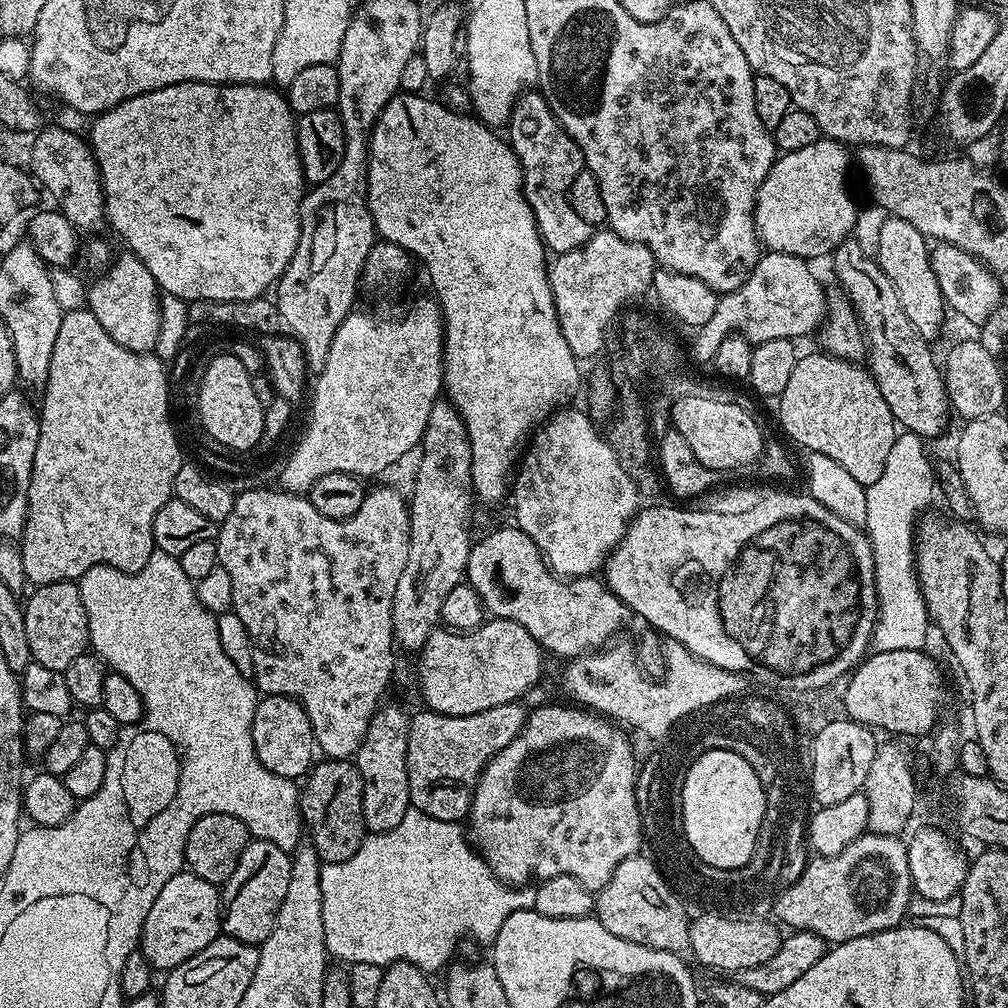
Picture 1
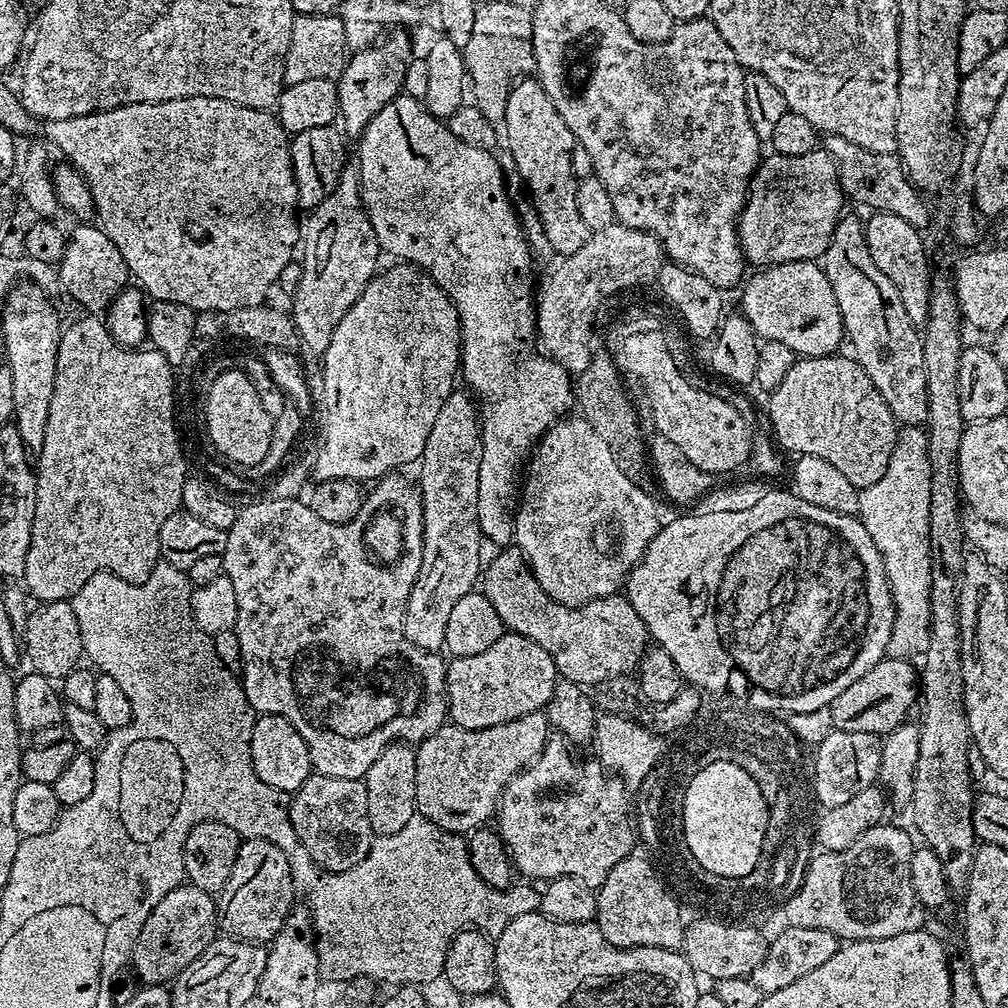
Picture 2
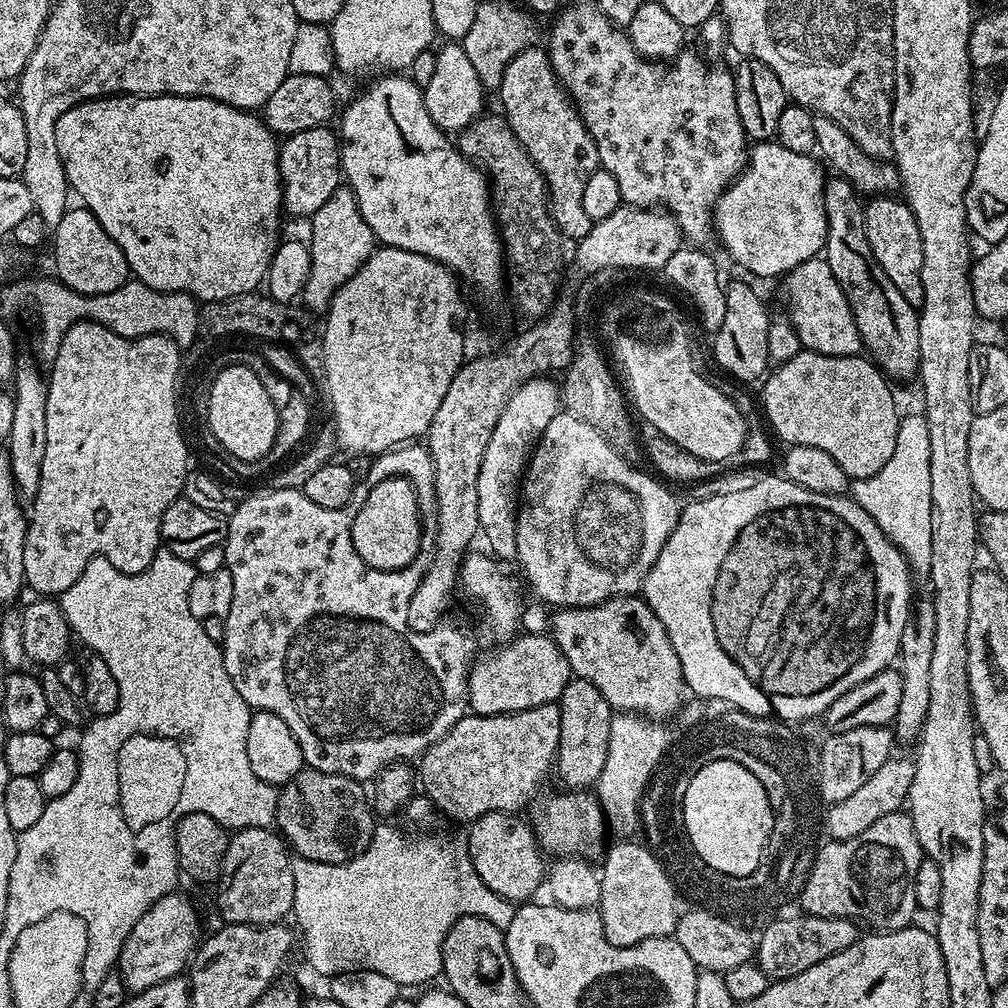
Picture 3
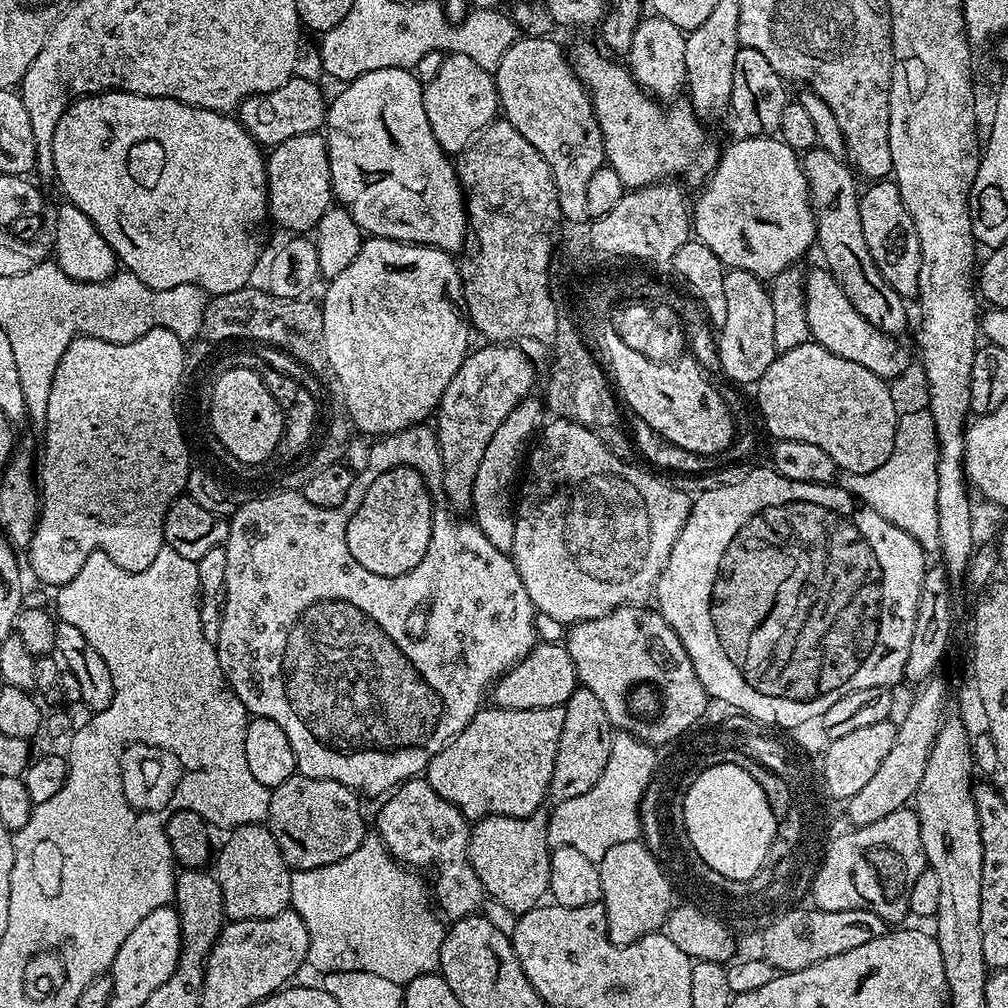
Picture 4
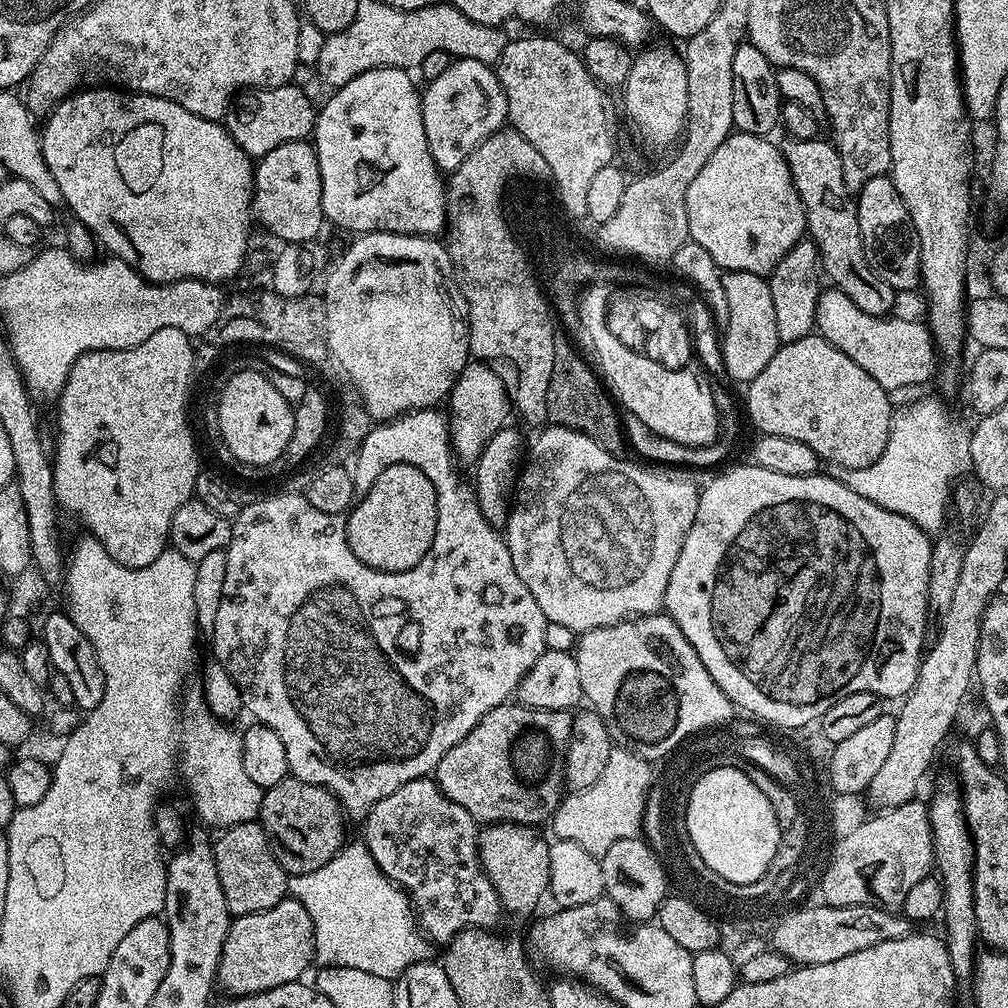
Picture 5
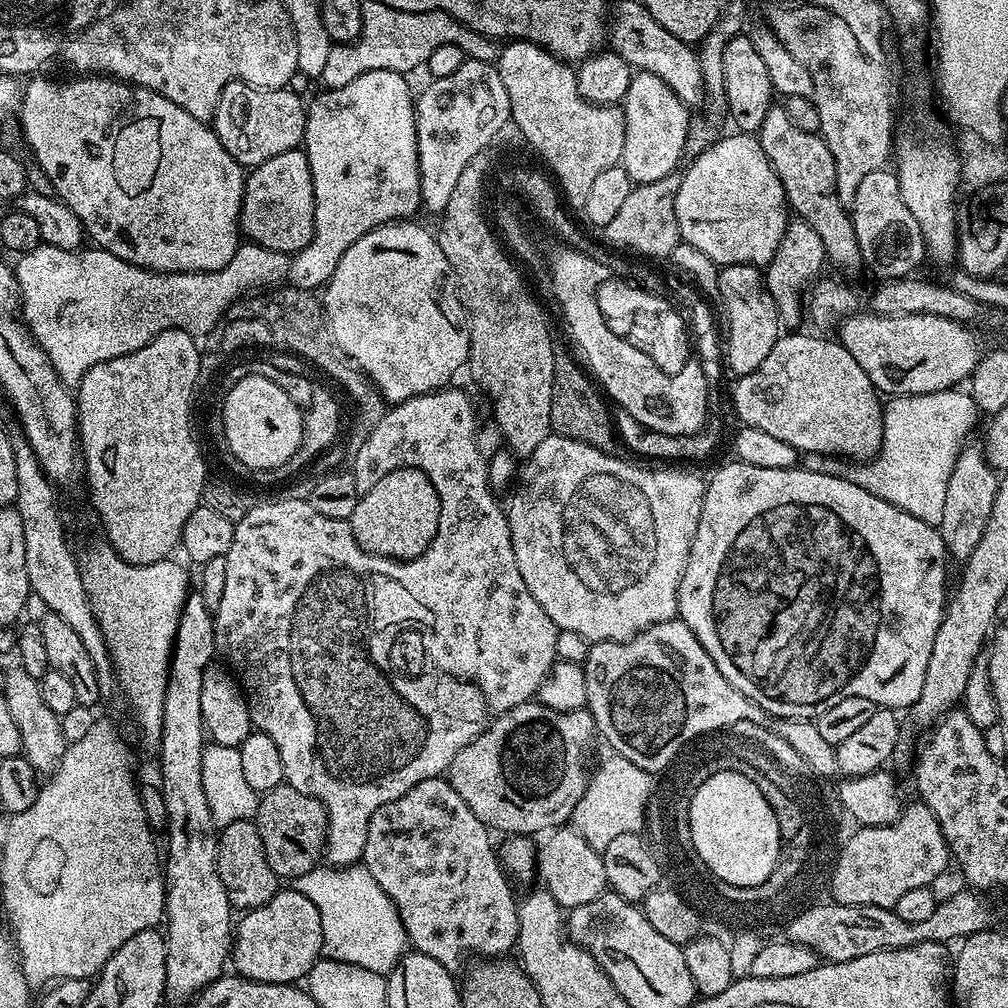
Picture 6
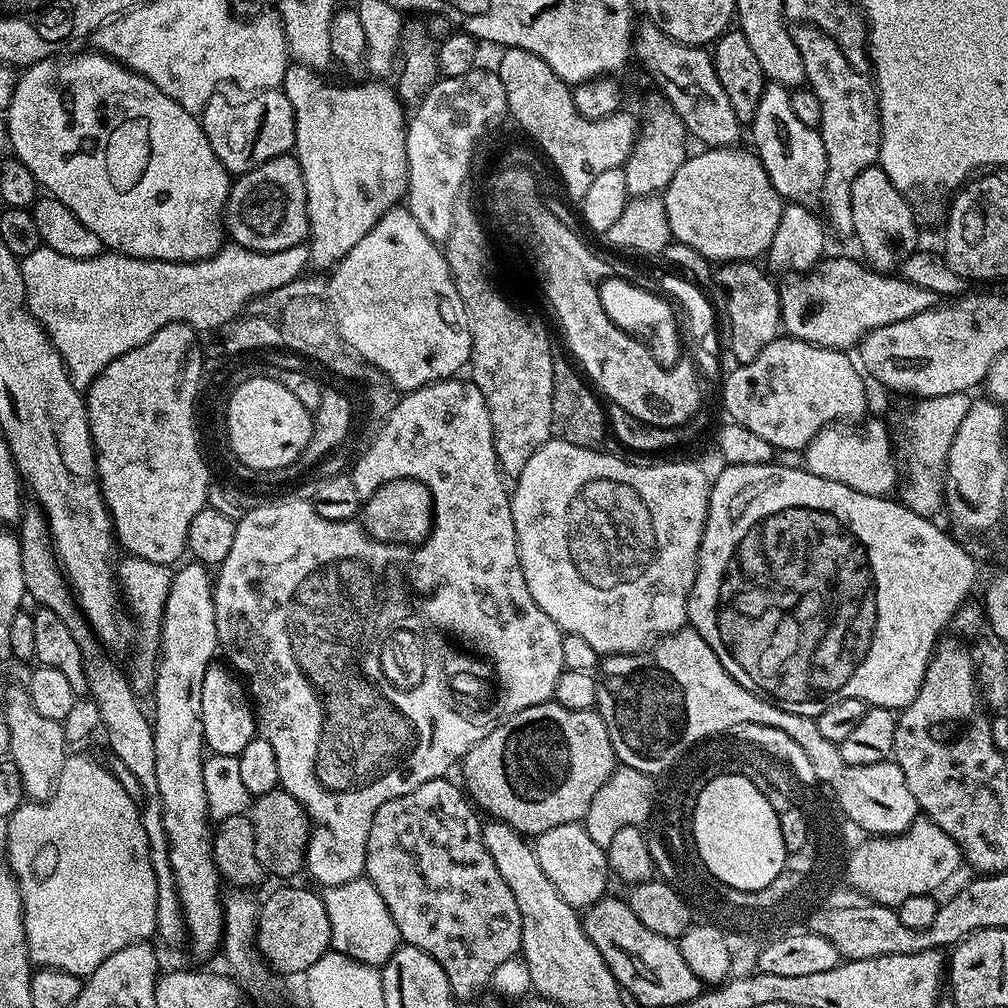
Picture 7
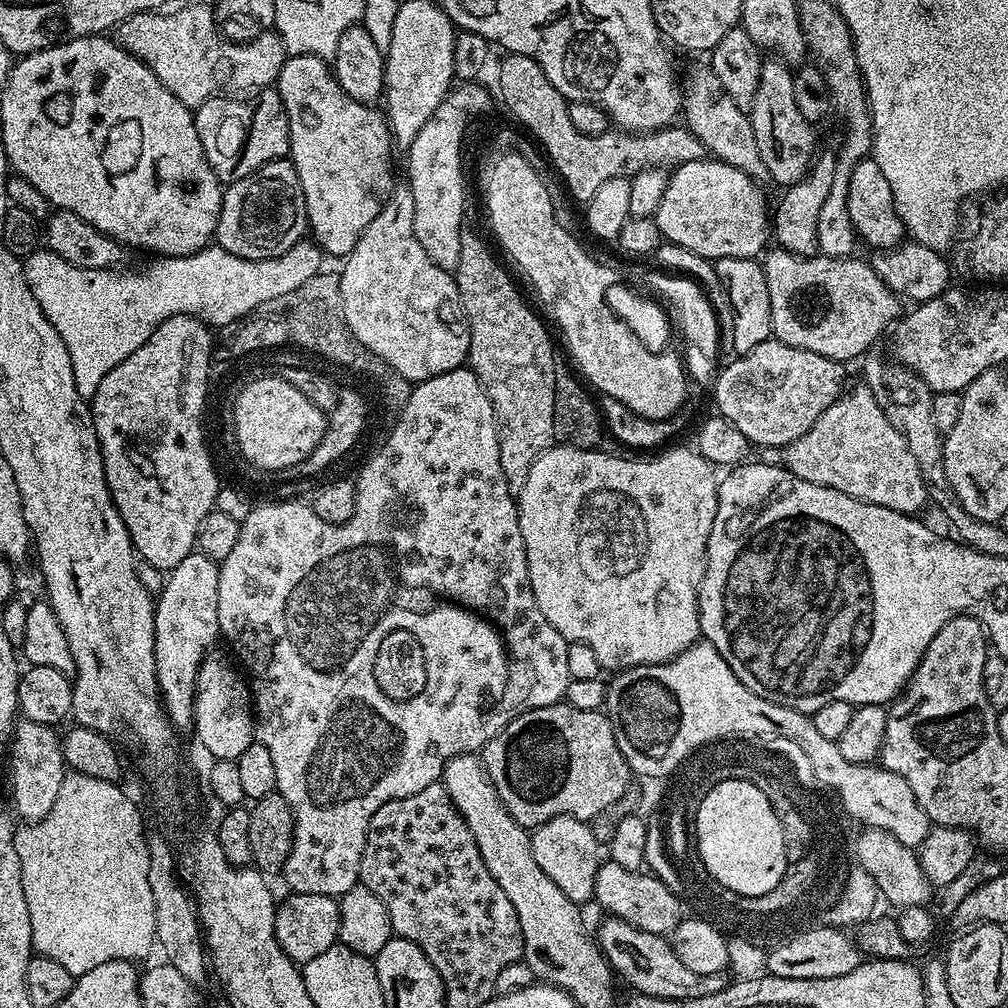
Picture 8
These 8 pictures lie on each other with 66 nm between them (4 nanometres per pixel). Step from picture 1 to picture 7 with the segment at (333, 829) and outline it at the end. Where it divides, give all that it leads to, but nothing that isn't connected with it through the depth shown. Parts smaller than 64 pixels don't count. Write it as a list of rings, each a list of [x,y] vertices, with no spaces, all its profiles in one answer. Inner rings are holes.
[[[278,786],[251,801],[250,817],[254,830],[254,854],[263,871],[269,877],[292,876],[296,871],[301,871],[310,835],[310,821],[302,805]]]

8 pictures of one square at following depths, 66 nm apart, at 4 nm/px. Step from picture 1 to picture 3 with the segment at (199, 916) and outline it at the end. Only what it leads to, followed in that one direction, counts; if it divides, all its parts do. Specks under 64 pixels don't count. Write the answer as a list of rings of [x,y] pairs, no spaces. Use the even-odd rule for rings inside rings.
[[[173,890],[158,898],[158,902],[154,902],[154,906],[150,906],[150,910],[146,910],[138,922],[134,922],[134,930],[130,930],[126,942],[120,948],[118,971],[129,993],[141,992],[150,986],[158,986],[158,982],[166,982],[181,975],[193,959],[201,939],[200,920],[196,917],[195,906],[178,893]]]

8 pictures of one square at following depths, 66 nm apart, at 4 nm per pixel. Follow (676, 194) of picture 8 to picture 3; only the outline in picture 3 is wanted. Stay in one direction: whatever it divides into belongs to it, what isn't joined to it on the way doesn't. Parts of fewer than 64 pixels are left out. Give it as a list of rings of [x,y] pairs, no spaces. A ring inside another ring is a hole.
[[[760,142],[751,149],[750,159],[744,165],[742,171],[737,175],[736,179],[724,189],[724,193],[720,195],[720,200],[716,203],[716,211],[714,213],[714,228],[718,233],[718,240],[724,243],[724,248],[745,268],[748,272],[753,272],[756,276],[777,276],[783,277],[790,270],[794,270],[802,262],[817,259],[824,251],[824,243],[828,237],[828,213],[824,210],[824,201],[826,199],[826,175],[825,169],[812,161],[811,155],[803,156],[802,154],[794,154],[794,150],[786,150],[786,146],[775,142]]]

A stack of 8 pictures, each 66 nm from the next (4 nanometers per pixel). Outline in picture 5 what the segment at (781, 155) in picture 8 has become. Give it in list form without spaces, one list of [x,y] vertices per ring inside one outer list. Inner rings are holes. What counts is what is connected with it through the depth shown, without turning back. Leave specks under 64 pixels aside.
[[[828,138],[815,140],[787,141],[782,151],[790,166],[790,174],[794,178],[794,186],[798,190],[798,198],[804,207],[804,222],[807,235],[816,244],[820,252],[820,263],[825,277],[828,276],[833,285],[858,306],[858,310],[866,310],[866,314],[887,317],[888,312],[896,304],[898,293],[890,287],[870,266],[866,258],[866,250],[862,246],[862,230],[858,230],[856,202],[853,193],[846,186],[846,178],[842,174],[842,160],[835,143]]]

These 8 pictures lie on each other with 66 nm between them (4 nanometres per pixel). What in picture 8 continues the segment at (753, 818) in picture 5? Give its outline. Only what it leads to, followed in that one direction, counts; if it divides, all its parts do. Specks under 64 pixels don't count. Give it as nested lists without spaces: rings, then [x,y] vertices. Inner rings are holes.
[[[718,781],[699,797],[696,806],[696,850],[703,871],[739,895],[756,896],[774,890],[783,880],[790,861],[789,845],[784,844],[782,826],[772,804],[749,781]]]

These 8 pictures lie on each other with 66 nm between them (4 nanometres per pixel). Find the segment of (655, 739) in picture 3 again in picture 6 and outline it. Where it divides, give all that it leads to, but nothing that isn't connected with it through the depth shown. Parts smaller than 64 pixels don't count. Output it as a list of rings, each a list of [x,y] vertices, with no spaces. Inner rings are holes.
[[[615,754],[601,764],[598,773],[589,779],[588,788],[575,806],[571,825],[582,834],[592,849],[602,852],[619,835],[643,831],[646,824],[647,806],[652,796],[650,774],[635,766],[629,759]]]

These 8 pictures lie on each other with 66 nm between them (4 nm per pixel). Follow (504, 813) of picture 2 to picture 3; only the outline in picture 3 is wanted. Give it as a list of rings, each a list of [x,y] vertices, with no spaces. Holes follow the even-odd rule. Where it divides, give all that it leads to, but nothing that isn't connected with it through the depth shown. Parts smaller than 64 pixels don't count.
[[[560,790],[557,796],[548,796],[530,817],[532,832],[541,853],[552,858],[593,858],[605,851],[606,819],[603,806],[591,791]]]

